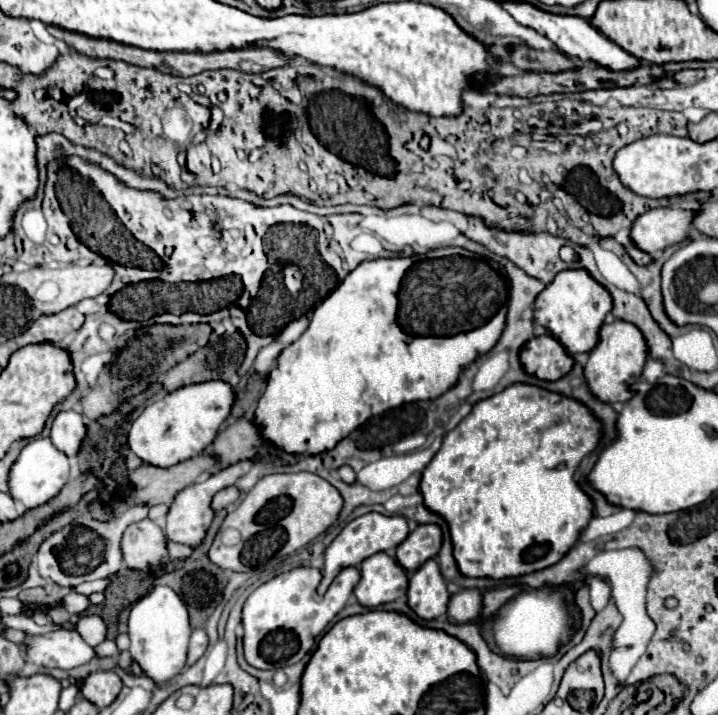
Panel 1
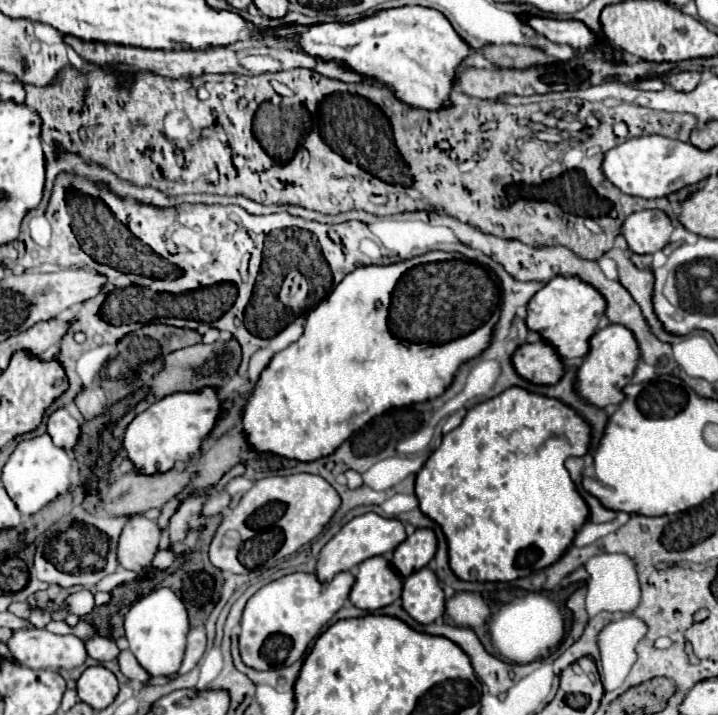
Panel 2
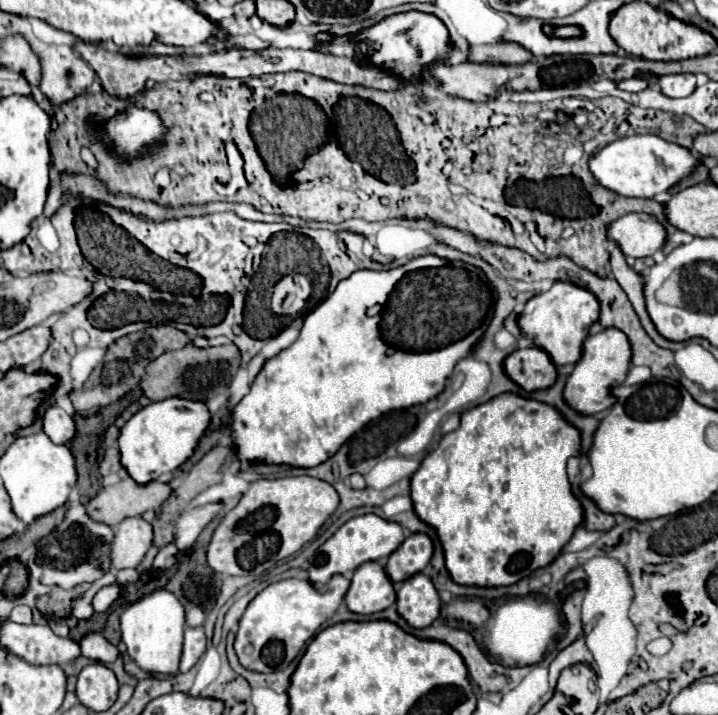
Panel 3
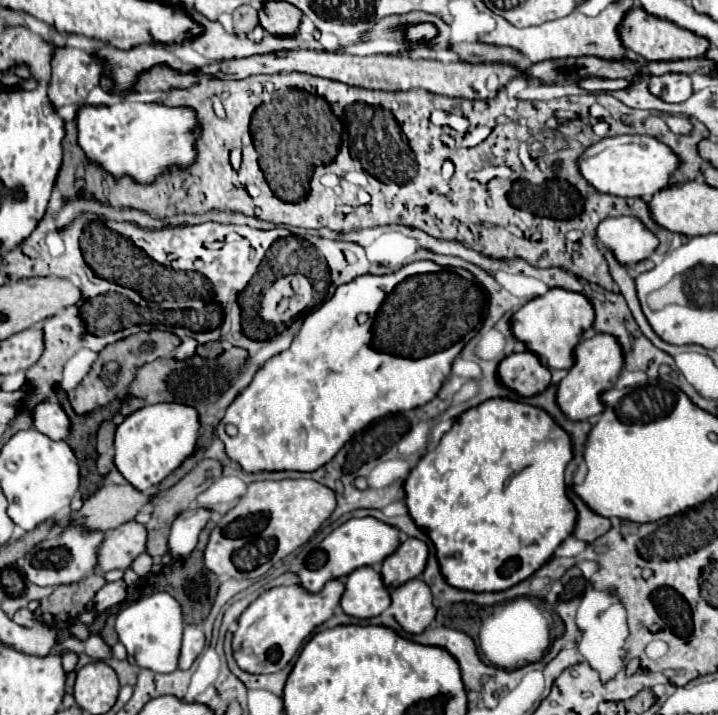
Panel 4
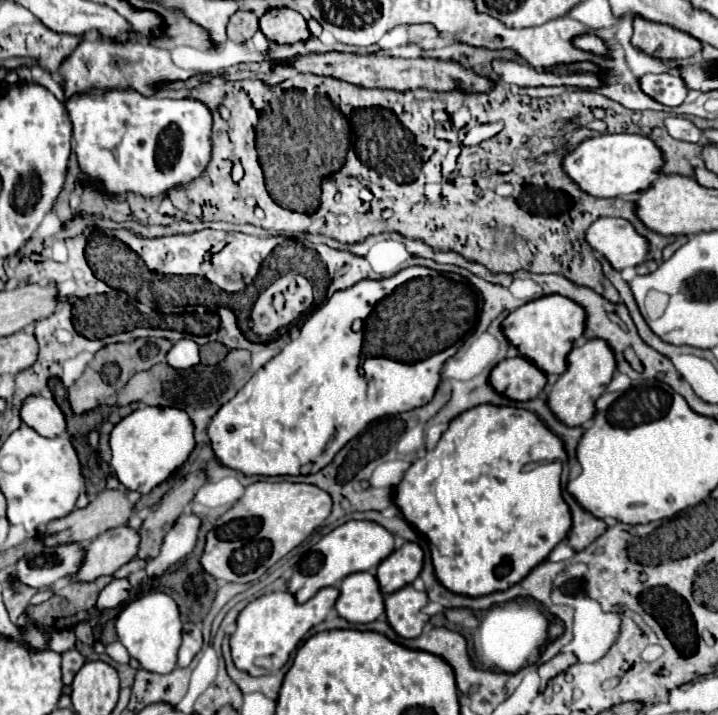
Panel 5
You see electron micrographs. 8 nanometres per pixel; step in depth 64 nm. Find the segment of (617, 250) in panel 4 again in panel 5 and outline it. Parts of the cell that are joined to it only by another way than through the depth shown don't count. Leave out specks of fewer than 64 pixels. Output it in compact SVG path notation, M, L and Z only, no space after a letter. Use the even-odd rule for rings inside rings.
M600 218L588 232L586 242L606 256L616 270L638 266L648 256L648 240L636 232L632 222L624 218Z

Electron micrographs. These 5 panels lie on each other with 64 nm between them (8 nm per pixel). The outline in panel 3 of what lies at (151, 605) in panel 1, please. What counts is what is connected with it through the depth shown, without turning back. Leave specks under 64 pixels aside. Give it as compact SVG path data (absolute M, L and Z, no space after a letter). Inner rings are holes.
M156 590L138 602L134 602L120 616L122 640L128 646L132 660L146 672L152 674L176 674L182 656L182 636L184 636L184 608L178 598L168 590Z

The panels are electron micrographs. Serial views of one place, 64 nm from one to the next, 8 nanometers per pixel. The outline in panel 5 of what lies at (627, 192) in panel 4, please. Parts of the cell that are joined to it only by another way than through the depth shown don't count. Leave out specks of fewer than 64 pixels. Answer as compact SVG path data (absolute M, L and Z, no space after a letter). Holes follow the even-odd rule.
M604 134L584 144L578 144L566 158L564 170L584 192L600 198L614 196L630 196L636 192L644 192L652 186L652 182L660 176L664 166L662 150L648 138L640 134Z

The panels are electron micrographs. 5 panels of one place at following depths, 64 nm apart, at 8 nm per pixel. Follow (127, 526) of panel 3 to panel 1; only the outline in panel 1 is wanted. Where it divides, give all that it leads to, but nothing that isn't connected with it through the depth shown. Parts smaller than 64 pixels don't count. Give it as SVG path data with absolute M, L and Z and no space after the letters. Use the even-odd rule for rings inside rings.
M148 518L126 528L122 538L122 554L126 566L132 570L148 570L170 562L166 536L162 528Z

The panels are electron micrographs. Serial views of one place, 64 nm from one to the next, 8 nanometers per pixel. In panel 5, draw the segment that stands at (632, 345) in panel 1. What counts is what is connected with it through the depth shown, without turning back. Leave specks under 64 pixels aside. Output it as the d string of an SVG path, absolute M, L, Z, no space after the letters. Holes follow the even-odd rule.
M590 338L582 346L574 346L568 356L568 370L556 380L552 392L548 394L548 406L566 426L582 426L596 414L596 400L604 394L616 372L616 358L606 340Z

